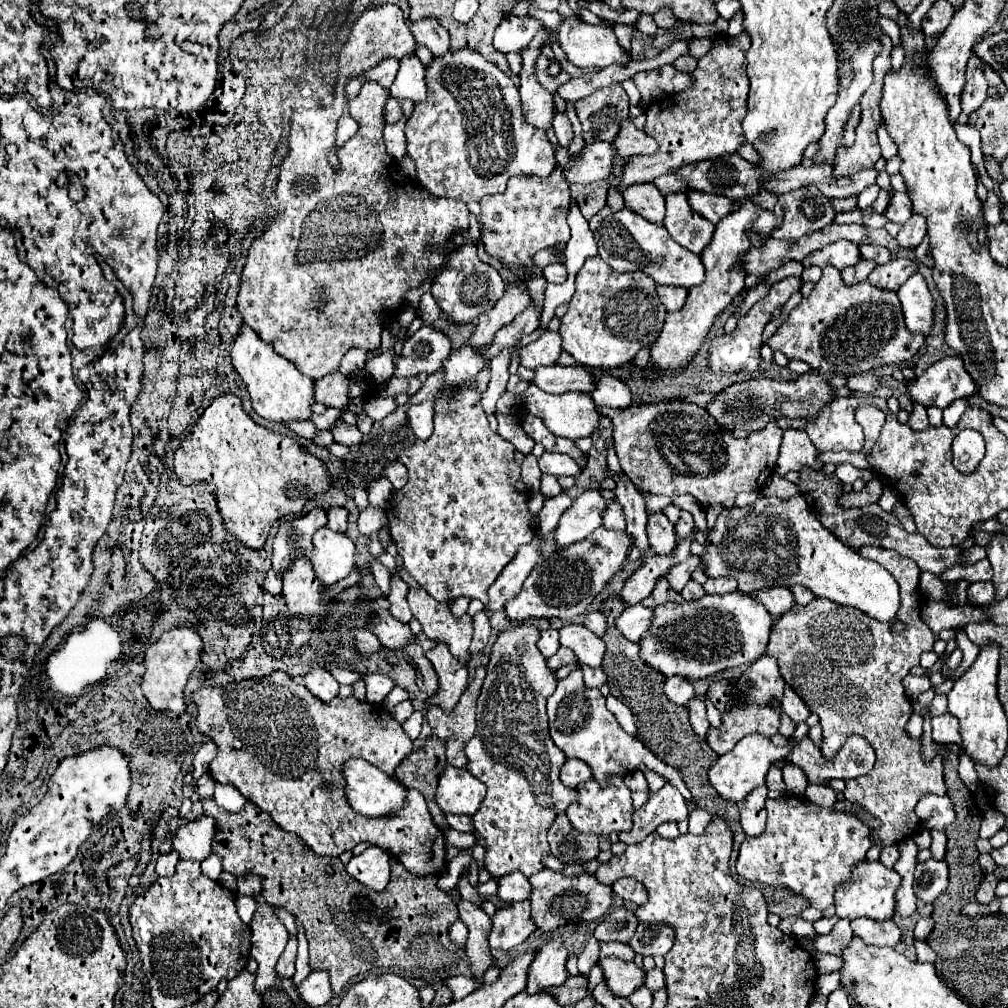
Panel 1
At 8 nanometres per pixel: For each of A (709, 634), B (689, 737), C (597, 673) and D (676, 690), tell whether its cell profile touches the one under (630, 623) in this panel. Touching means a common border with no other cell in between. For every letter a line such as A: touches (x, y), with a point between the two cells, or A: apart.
A: touches (649, 626)
B: touches (622, 633)
C: apart
D: apart

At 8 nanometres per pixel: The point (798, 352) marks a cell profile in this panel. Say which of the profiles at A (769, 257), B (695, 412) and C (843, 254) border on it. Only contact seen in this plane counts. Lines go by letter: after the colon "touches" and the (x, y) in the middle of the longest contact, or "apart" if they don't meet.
A: apart
B: apart
C: touches (832, 266)

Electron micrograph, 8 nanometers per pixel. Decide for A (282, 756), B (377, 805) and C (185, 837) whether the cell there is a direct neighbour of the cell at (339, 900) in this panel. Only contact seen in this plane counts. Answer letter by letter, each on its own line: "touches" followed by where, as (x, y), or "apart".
A: touches (290, 832)
B: apart
C: touches (215, 831)

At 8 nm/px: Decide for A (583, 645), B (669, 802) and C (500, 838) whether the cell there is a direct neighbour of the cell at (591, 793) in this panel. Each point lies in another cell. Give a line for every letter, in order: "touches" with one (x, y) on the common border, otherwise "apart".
A: apart
B: touches (631, 821)
C: touches (574, 801)

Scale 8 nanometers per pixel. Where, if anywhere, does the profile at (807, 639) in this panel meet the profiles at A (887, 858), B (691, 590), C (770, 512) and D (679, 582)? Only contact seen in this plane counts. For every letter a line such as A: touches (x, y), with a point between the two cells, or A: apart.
A: touches (889, 844)
B: apart
C: touches (890, 574)
D: apart

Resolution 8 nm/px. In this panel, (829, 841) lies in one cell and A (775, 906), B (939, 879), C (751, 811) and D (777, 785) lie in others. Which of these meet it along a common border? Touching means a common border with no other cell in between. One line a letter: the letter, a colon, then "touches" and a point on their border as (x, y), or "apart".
A: touches (787, 889)
B: apart
C: touches (765, 821)
D: touches (778, 797)

